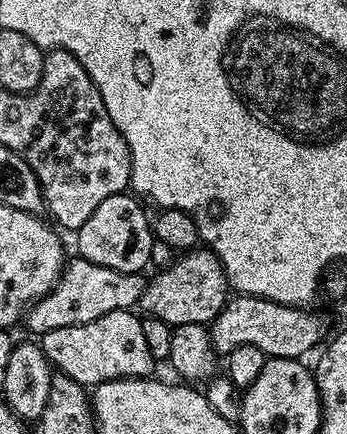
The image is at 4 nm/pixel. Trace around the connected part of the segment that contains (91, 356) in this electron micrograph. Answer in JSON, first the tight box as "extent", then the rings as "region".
{"extent":[41,310,157,388],"region":[[[131,310],[97,316],[97,320],[89,320],[89,324],[53,328],[53,332],[42,335],[41,345],[47,361],[57,368],[58,373],[67,374],[88,388],[118,378],[146,378],[157,366],[157,359],[149,352],[149,344],[145,340],[143,318]]]}

